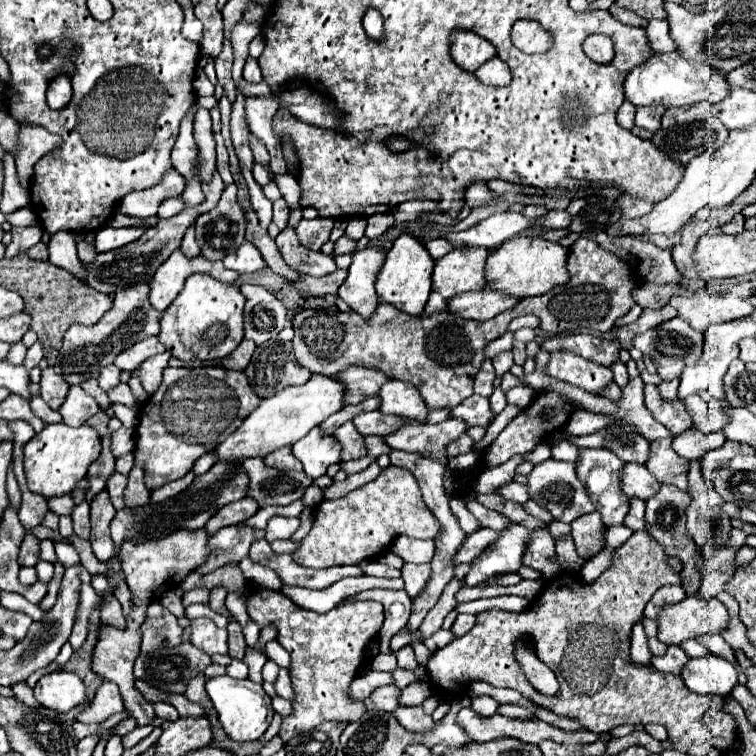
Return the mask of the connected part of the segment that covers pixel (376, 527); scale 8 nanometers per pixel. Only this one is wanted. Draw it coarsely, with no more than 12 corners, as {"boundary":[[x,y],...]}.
{"boundary":[[388,466],[322,500],[292,554],[360,564],[398,536],[434,540],[416,478]]}

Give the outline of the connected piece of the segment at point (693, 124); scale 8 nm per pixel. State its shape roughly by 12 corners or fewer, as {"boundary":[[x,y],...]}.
{"boundary":[[710,102],[668,108],[652,142],[688,164],[726,142]]}

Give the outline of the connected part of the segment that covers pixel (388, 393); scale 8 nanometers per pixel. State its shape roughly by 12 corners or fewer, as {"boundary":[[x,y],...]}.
{"boundary":[[402,380],[380,390],[380,410],[426,422],[428,408],[420,392]]}

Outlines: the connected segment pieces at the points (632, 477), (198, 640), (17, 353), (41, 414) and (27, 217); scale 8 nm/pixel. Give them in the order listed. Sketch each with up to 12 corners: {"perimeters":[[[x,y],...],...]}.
{"perimeters":[[[644,464],[622,468],[622,490],[628,498],[648,500],[660,482]],[[210,618],[190,622],[192,644],[206,654],[228,654],[226,628]],[[14,344],[6,357],[10,364],[22,364],[26,346]],[[40,396],[32,398],[32,412],[44,422],[62,422],[62,416],[44,404]],[[30,206],[8,214],[12,226],[30,226],[38,222]]]}

